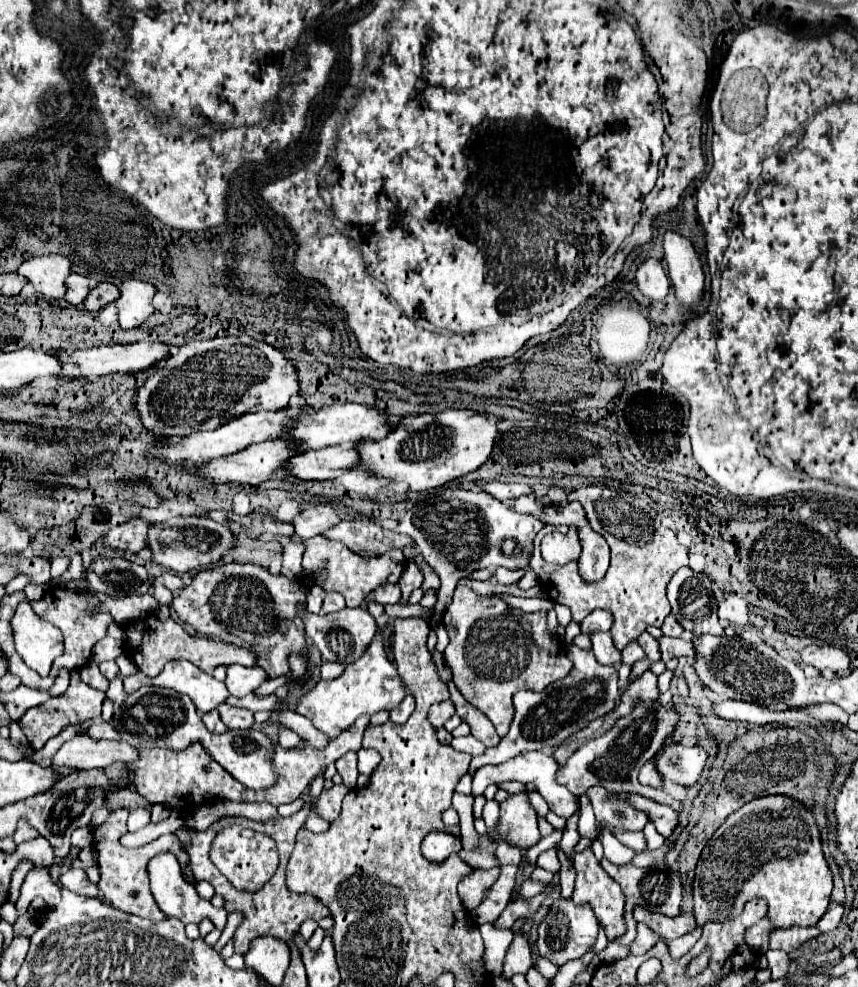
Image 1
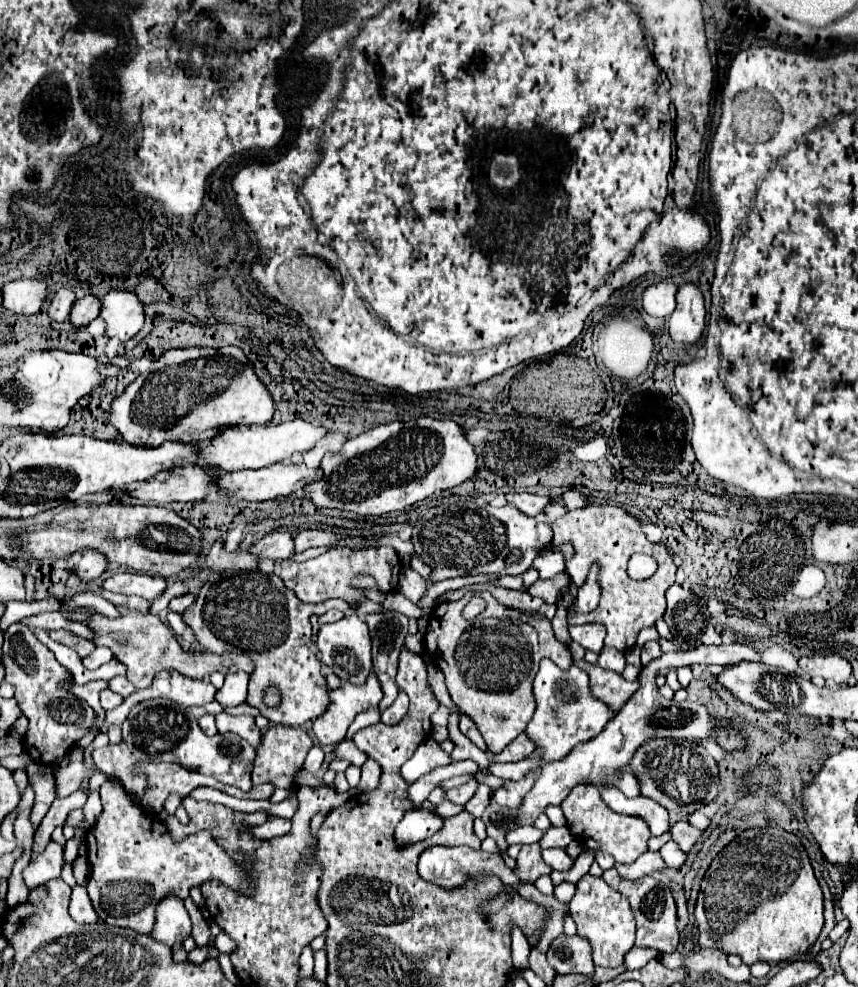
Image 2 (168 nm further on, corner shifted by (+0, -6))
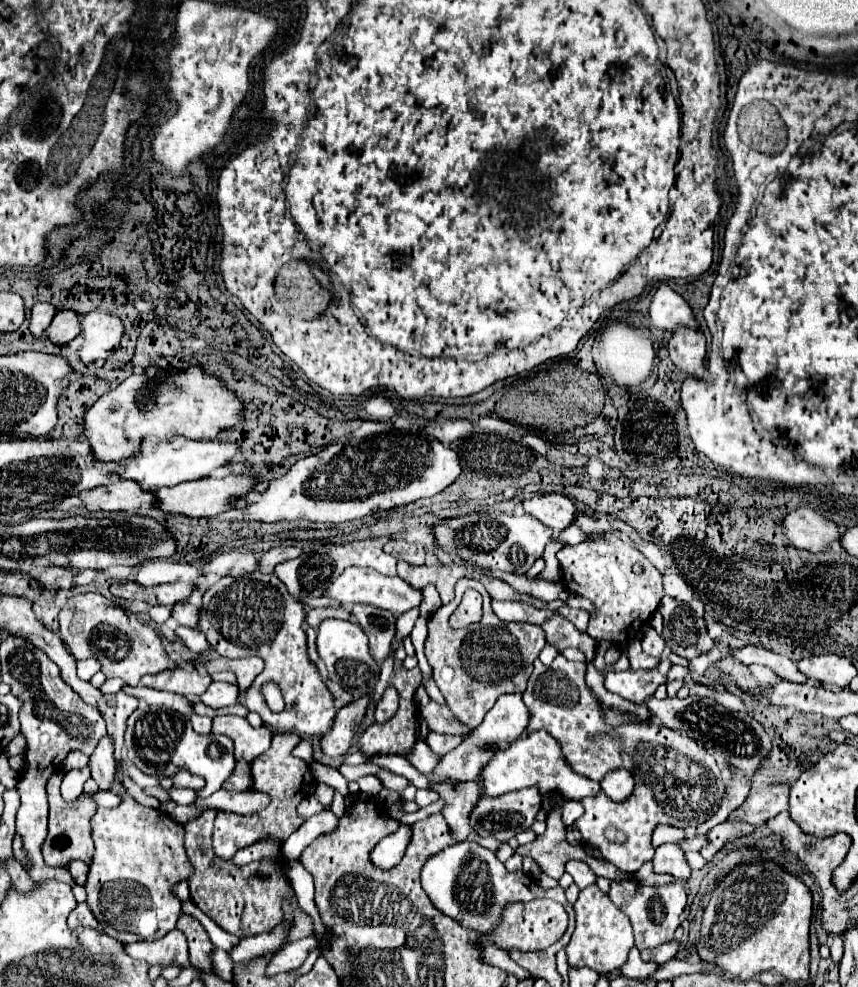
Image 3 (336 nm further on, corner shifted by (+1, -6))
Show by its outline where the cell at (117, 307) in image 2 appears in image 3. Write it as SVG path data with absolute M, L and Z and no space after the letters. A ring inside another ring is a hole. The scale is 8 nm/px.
M93 310L81 318L81 336L83 344L79 348L79 358L83 364L107 360L109 354L119 348L123 322L107 312Z

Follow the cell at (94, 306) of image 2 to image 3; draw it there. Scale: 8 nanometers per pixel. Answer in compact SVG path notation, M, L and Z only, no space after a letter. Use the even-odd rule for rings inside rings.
M71 310L57 312L45 332L53 344L57 344L57 346L69 344L73 338L79 336L79 318Z

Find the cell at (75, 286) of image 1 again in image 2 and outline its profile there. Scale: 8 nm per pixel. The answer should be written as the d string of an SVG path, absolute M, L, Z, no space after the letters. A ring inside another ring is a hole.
M60 288L60 290L54 294L52 304L50 304L50 310L48 310L48 312L50 312L50 318L52 318L52 320L58 320L58 322L68 320L74 302L76 302L76 292L74 292L74 288Z

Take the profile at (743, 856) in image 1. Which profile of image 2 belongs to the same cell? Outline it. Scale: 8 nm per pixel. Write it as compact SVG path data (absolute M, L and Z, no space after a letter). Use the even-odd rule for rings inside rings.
M764 826L764 828L752 828L752 830L746 830L742 832L738 838L734 838L730 844L724 846L724 850L712 858L702 882L700 882L700 892L698 892L698 902L696 902L696 910L694 910L694 916L696 916L696 924L698 924L698 932L700 932L700 940L698 944L702 948L718 948L726 954L738 954L742 958L744 964L754 964L758 960L764 960L764 962L782 962L782 960L792 960L792 956L796 956L798 952L806 952L818 938L822 926L824 926L824 894L822 894L822 888L814 876L814 870L812 870L812 864L810 864L810 856L800 840L798 834L794 832L786 832L784 828L780 826Z

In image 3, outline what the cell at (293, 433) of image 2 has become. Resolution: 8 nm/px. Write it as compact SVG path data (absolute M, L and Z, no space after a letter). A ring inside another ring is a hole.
M177 438L171 442L145 440L137 456L129 456L121 462L123 470L117 472L117 476L125 480L135 480L141 488L147 490L161 486L175 486L187 480L199 480L209 472L225 466L227 460L235 456L235 452L239 452L235 444L221 444L219 440L207 440L207 442L185 440L185 438Z

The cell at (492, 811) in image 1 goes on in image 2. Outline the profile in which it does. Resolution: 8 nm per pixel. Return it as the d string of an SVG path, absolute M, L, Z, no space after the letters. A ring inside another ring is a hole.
M522 826L522 828L514 828L506 834L506 842L508 844L532 844L538 842L542 838L544 832L540 832L534 826Z

